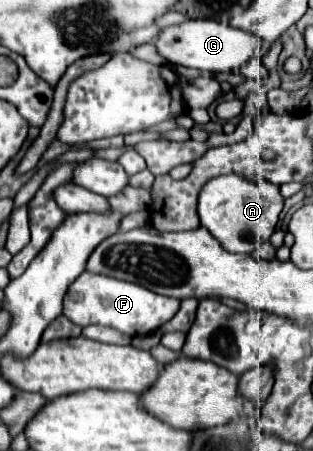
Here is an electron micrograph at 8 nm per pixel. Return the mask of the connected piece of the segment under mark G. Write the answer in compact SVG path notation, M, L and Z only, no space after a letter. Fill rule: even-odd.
M191 19L181 25L163 29L163 33L159 33L159 37L155 39L155 47L173 65L205 69L211 73L231 73L231 71L245 67L247 61L253 61L257 57L265 57L271 49L271 43L259 39L253 33L247 33L243 29L235 29L235 27L219 23L219 21Z

